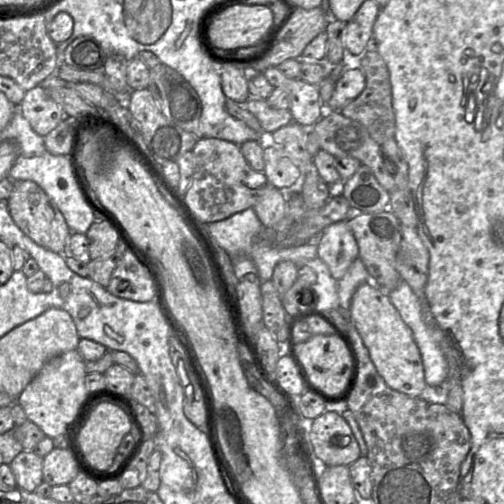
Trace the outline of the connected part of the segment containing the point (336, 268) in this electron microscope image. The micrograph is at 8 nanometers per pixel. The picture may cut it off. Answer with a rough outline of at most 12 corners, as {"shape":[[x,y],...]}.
{"shape":[[347,220],[322,231],[318,257],[336,280],[359,257]]}

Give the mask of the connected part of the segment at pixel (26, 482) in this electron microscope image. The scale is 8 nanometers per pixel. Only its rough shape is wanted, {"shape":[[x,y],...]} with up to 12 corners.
{"shape":[[20,452],[9,464],[16,486],[34,492],[43,482],[43,458]]}

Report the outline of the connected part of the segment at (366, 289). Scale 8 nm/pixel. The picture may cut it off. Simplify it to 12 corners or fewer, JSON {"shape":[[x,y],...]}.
{"shape":[[361,284],[348,318],[387,386],[426,387],[411,329],[388,294]]}

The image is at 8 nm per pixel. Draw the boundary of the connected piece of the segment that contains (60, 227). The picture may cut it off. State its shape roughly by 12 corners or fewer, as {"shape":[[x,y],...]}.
{"shape":[[14,180],[7,205],[36,244],[67,252],[72,232],[39,185]]}

